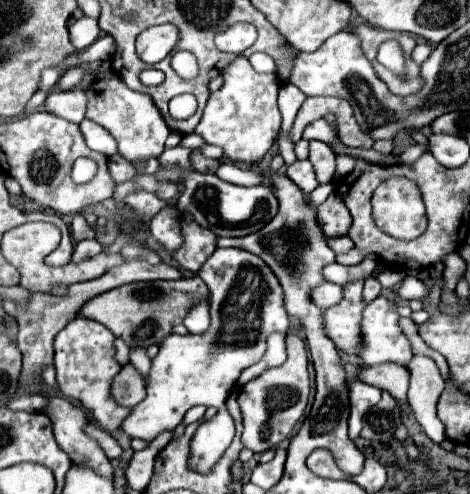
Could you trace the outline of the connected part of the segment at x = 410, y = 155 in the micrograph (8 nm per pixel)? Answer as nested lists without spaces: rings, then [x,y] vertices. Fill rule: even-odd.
[[[413,144],[413,146],[409,146],[403,154],[401,154],[401,158],[399,158],[399,162],[413,162],[413,160],[417,160],[417,158],[421,158],[425,152],[427,152],[429,148],[427,146],[423,146],[423,144]]]

